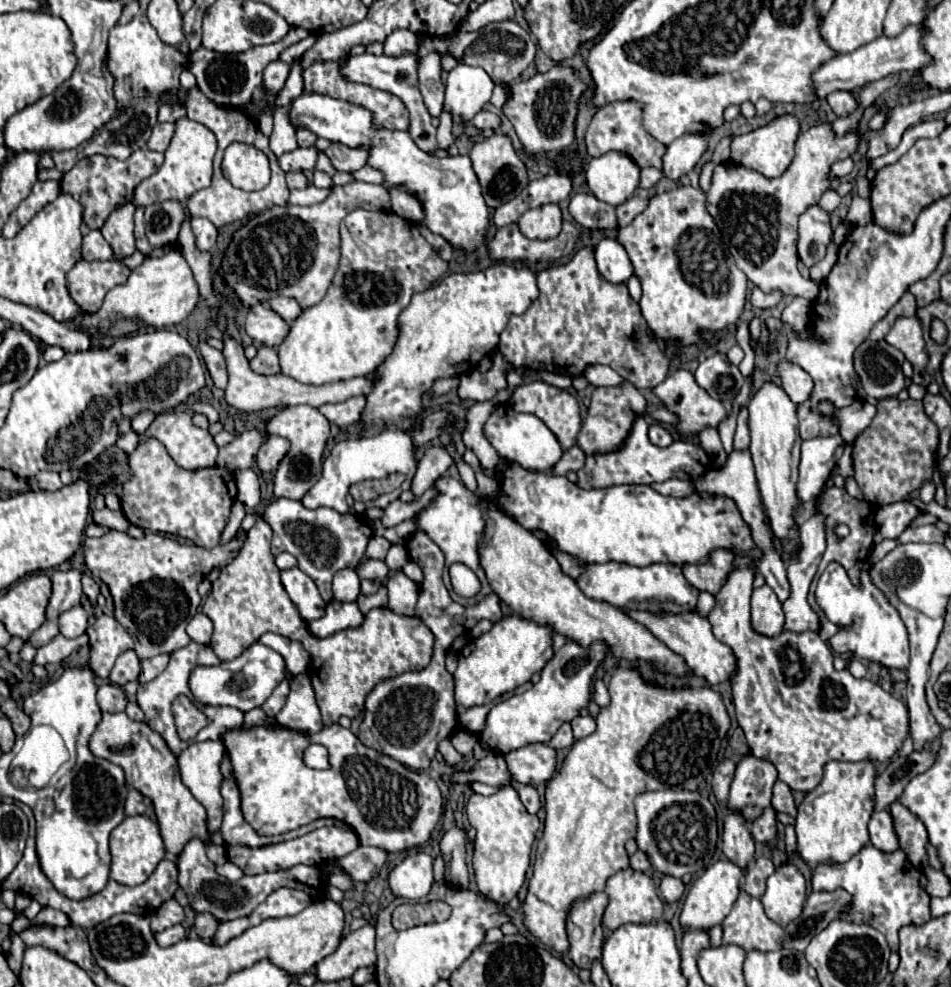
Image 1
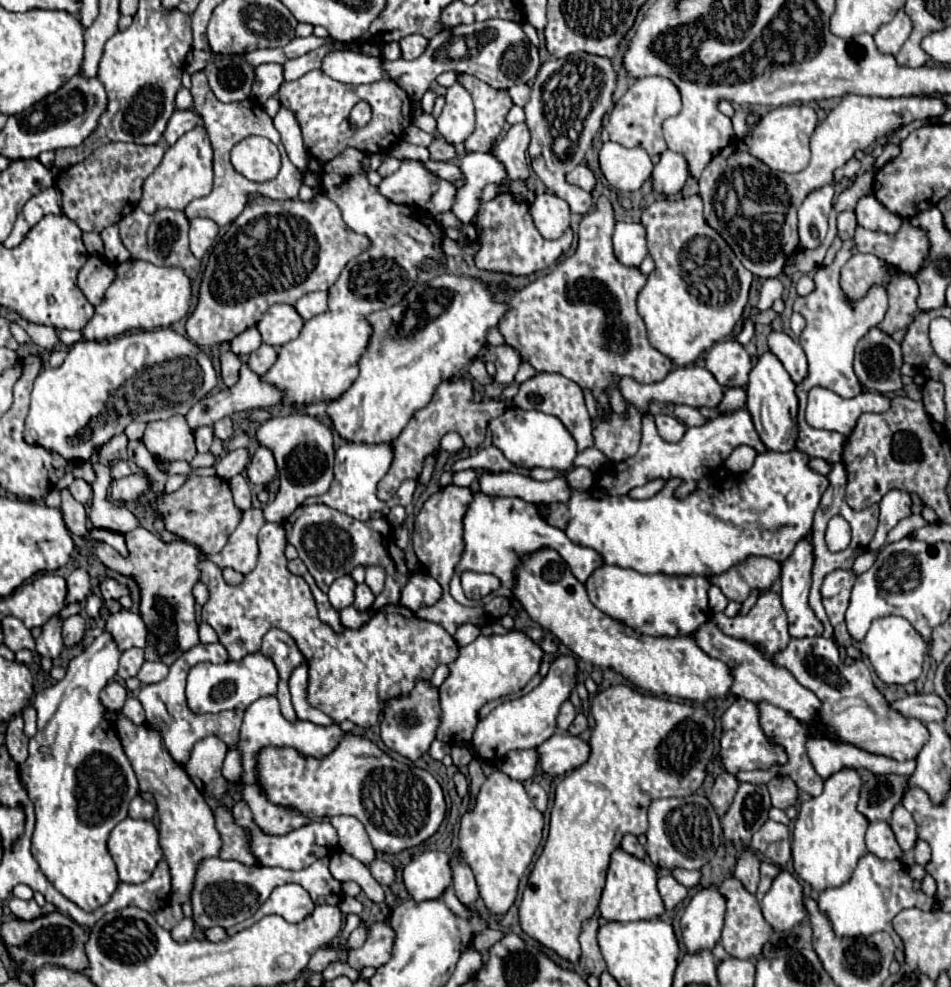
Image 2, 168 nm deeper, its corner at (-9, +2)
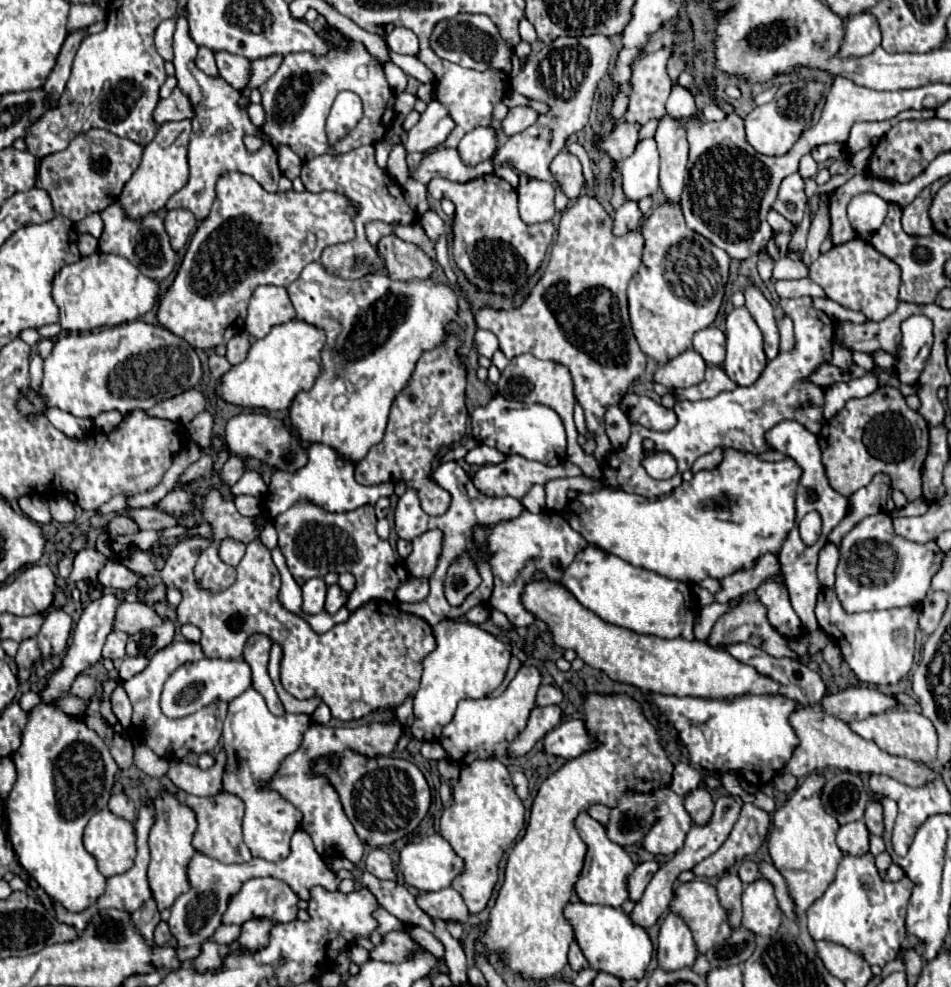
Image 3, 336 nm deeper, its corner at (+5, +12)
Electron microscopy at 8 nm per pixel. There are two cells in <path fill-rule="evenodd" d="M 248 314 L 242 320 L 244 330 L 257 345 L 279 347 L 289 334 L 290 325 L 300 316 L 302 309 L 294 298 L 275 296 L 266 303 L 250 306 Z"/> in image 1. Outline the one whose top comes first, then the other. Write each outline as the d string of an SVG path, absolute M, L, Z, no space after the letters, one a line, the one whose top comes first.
M286 296L272 297L272 299L267 300L266 305L277 312L278 316L287 322L287 325L292 325L302 312L297 300Z
M266 303L250 306L242 320L244 330L257 345L279 347L289 334L290 325Z

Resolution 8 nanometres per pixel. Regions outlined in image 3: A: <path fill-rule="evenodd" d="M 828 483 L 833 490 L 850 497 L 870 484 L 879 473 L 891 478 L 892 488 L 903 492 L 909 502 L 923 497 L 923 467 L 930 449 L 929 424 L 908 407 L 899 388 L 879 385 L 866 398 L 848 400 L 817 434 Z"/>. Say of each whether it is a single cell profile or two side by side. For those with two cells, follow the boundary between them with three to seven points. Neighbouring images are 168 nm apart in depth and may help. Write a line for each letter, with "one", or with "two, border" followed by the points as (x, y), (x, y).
A: one

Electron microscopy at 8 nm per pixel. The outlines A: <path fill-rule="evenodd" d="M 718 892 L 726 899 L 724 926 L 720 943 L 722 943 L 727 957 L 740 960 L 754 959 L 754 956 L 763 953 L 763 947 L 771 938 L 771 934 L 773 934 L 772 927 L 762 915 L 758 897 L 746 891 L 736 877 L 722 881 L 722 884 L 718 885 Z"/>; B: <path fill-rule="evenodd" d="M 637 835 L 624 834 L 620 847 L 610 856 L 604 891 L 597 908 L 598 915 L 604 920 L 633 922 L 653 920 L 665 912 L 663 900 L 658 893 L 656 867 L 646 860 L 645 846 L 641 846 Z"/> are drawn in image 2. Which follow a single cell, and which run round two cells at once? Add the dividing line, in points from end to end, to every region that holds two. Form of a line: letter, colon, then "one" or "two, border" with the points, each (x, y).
A: one
B: two, border (620, 847), (636, 857), (645, 858)

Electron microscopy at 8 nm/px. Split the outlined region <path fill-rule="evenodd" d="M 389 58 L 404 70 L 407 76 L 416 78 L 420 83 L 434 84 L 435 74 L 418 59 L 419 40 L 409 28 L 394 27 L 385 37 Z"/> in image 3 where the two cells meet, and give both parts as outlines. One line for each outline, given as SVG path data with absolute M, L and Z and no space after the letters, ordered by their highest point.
M394 27L385 37L385 42L389 49L398 54L417 56L419 53L419 40L409 28Z
M388 48L389 58L396 66L404 70L407 76L416 78L420 83L434 84L435 74L417 56L402 55Z

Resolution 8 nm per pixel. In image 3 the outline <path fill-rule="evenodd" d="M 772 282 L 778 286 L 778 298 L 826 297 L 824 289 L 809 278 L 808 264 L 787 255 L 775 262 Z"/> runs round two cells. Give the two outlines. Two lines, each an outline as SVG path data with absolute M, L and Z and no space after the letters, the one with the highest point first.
M784 256L773 266L772 282L795 280L809 275L808 264L801 260L792 260Z
M809 275L795 280L777 281L775 286L778 286L778 298L826 297L824 289L809 278Z

